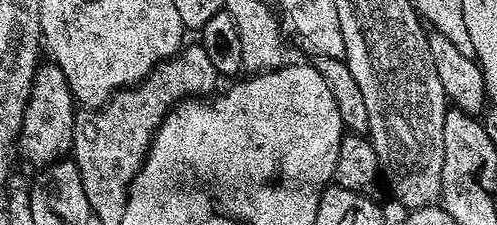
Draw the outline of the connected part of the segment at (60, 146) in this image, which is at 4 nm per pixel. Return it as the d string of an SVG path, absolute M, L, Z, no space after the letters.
M53 64L39 65L34 71L34 82L30 87L30 98L22 117L22 130L18 133L16 146L37 168L45 168L51 162L65 159L74 145L74 123L76 121L74 93L68 88L64 72Z

